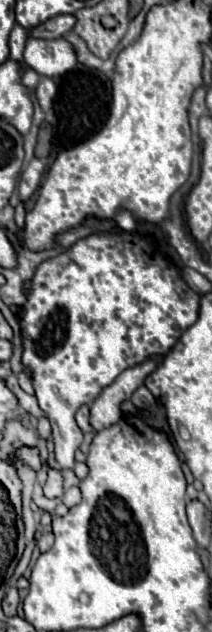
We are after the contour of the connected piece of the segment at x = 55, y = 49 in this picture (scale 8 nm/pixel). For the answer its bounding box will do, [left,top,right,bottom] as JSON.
[24,38,78,76]

